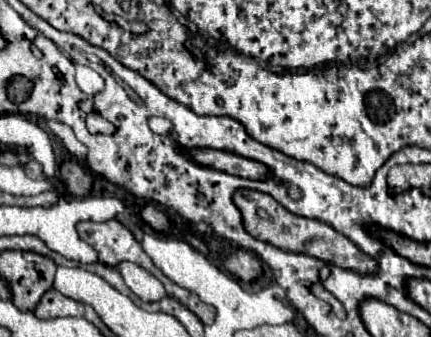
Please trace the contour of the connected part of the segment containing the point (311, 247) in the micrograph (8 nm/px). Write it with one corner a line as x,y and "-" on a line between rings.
241,188
241,190
235,190
233,204
239,208
239,212
243,216
245,230
257,240
269,242
269,244
283,248
283,250
289,250
289,252
309,254
309,256
315,256
323,262
335,264
339,268
349,268
349,270
363,272
363,274
373,272
377,268
375,260
369,258
367,254
363,254
349,238
345,238
343,234
335,232
331,226
327,226
319,220
309,220
309,218
301,218
301,216
291,214
269,194
249,190
249,188

